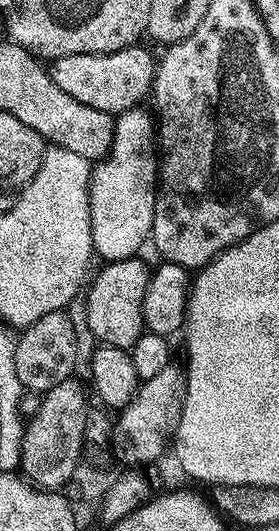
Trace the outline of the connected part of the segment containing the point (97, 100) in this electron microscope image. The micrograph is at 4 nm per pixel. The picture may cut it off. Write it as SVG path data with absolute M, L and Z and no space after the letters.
M144 44L127 46L118 52L109 54L79 54L78 56L62 56L51 63L50 73L54 84L66 92L66 96L74 96L82 104L90 104L90 108L98 108L98 112L106 112L113 116L124 114L127 110L137 109L144 97L151 95L156 80L156 68L158 62Z

